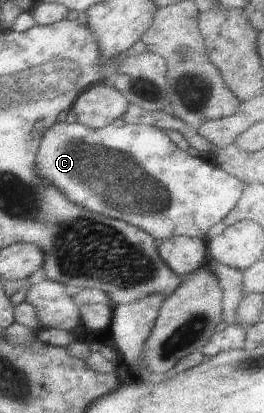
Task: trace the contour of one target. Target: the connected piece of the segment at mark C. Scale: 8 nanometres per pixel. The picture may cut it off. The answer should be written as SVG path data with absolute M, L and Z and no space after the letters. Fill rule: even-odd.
M55 122L39 144L37 172L49 184L54 184L63 196L73 204L85 206L91 212L105 214L111 218L121 218L133 226L147 230L155 240L165 240L174 236L188 236L206 240L209 228L223 220L237 204L244 182L223 170L213 161L205 161L192 156L171 142L163 129L151 125L125 123L117 126L111 123L94 129L83 123Z

